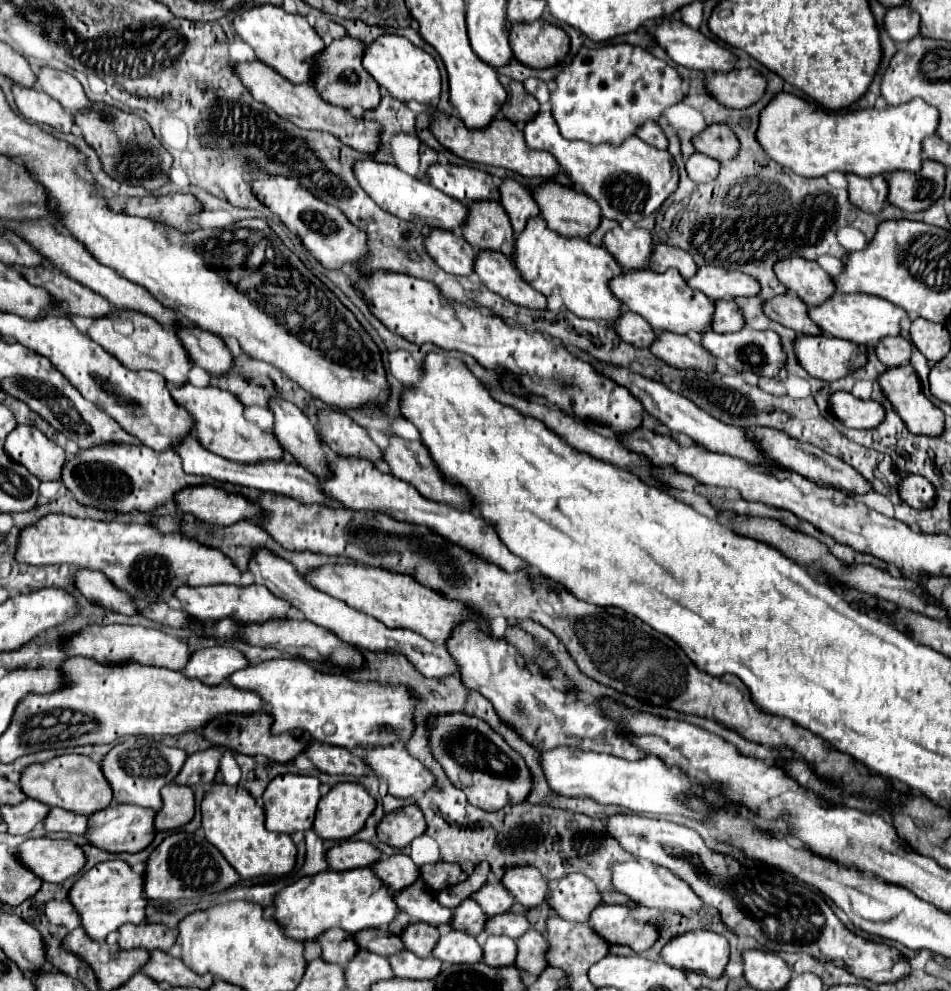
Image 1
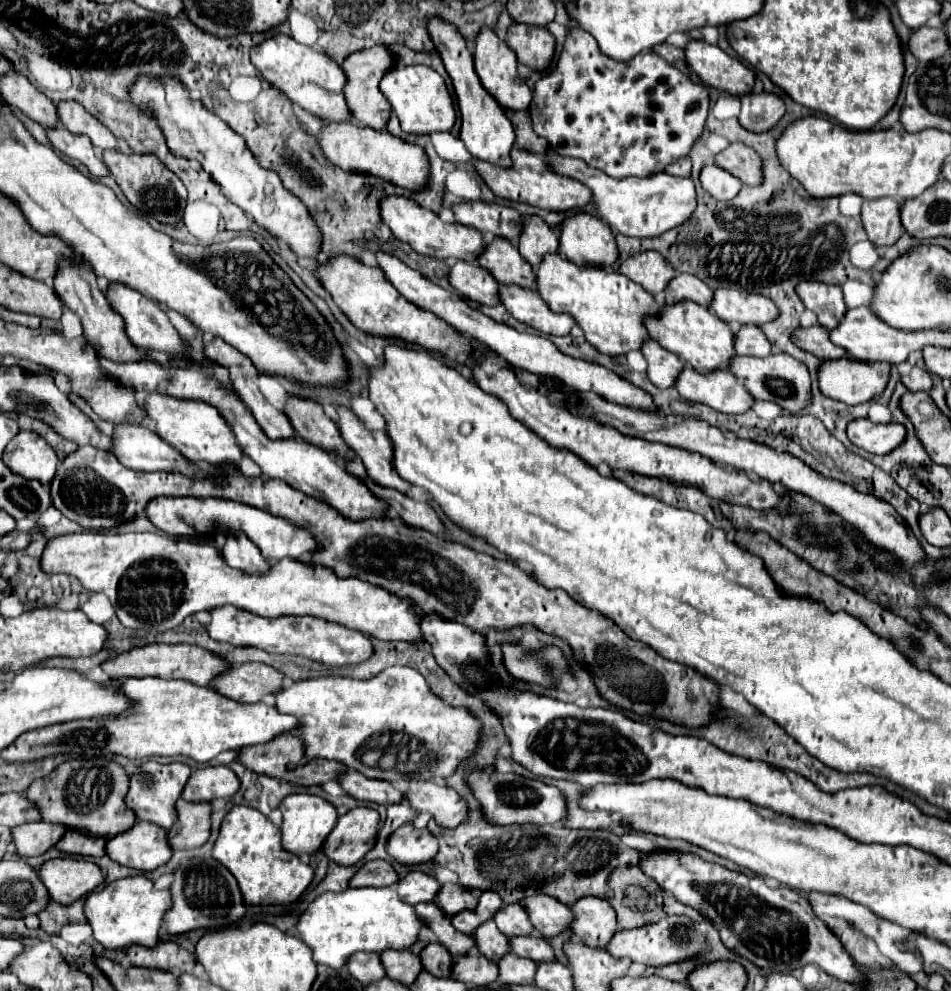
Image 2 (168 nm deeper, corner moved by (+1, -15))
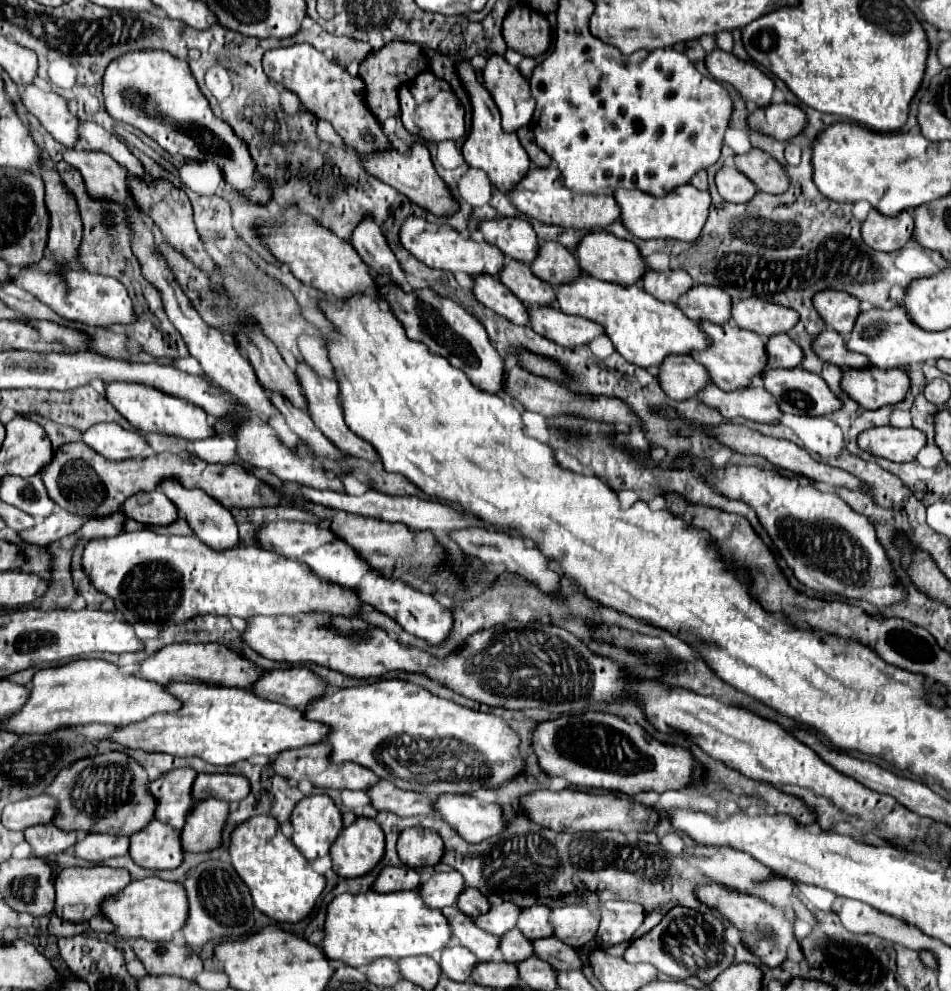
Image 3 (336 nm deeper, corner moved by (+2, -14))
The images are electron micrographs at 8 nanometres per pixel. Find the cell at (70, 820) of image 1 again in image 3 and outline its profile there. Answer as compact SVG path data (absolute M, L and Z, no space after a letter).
M85 834L75 844L75 856L87 862L103 862L107 858L129 854L129 838L115 838L109 834Z

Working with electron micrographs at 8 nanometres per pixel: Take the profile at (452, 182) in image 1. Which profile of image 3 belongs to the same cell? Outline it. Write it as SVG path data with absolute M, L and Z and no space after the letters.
M499 218L479 226L485 242L497 246L505 256L531 266L539 252L539 240L527 220L521 218Z

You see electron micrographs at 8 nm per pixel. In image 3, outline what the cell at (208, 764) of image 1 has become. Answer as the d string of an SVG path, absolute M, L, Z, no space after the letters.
M199 774L193 784L193 798L217 798L225 802L243 800L251 792L249 780L235 774Z

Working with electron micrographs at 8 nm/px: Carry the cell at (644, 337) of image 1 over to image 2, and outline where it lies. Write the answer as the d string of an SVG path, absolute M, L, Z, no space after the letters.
M650 339L644 341L644 347L640 351L642 351L642 355L644 355L646 363L648 363L648 369L646 369L648 379L656 387L662 387L662 389L672 387L676 375L682 369L680 357L666 351L662 345L658 345L656 341L650 341Z

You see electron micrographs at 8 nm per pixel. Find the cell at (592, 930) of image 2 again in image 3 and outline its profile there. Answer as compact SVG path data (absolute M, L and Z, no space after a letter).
M607 902L601 918L597 942L605 948L629 942L645 920L645 908L639 902Z

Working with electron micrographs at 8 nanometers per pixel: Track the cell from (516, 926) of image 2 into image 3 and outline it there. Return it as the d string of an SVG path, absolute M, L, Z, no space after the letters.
M535 904L531 908L525 908L523 914L519 916L517 928L529 938L529 940L539 940L551 936L551 920L549 920L549 906L545 904Z

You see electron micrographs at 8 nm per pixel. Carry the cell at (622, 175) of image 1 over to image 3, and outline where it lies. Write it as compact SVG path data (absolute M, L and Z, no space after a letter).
M691 184L679 186L677 190L665 194L663 198L653 198L641 190L617 190L615 200L621 206L621 222L637 238L663 238L663 240L683 240L695 242L709 218L711 194L701 192Z

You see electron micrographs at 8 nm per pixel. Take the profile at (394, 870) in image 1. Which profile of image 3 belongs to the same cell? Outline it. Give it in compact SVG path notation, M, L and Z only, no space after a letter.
M439 872L419 886L419 894L431 908L455 906L459 894L465 890L465 880L459 872Z

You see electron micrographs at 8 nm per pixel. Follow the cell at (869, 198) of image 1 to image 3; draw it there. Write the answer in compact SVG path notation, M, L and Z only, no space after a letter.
M871 210L867 220L863 222L861 234L867 246L881 252L901 250L913 238L913 216L909 212L901 212L895 218L887 218L877 210Z

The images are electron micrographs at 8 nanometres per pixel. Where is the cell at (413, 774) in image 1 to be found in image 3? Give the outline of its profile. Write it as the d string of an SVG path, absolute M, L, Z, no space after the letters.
M471 794L439 796L435 810L471 844L497 836L507 826L507 818L499 804L487 804Z

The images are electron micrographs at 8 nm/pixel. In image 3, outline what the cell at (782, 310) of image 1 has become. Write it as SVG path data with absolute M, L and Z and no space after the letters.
M823 330L815 338L813 348L819 354L819 358L837 364L843 370L849 370L849 368L863 370L863 368L869 368L871 366L871 362L867 362L867 356L847 350L843 336L839 332L835 332L835 330Z

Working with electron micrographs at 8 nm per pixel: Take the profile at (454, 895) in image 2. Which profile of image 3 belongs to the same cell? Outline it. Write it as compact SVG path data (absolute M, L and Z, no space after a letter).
M467 888L461 896L459 896L459 908L467 914L467 916L481 916L481 914L485 914L487 912L487 906L491 906L489 904L489 898L483 894L483 892L479 892L479 890L475 890L475 888Z

